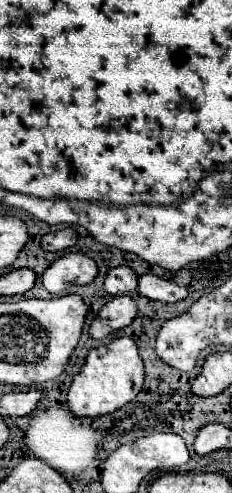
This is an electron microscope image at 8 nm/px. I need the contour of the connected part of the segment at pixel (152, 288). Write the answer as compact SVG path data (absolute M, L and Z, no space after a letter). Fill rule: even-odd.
M141 275L139 277L139 293L149 297L149 299L155 299L155 301L161 301L161 303L177 303L181 299L187 297L187 289L177 285L177 283L171 283L163 277L157 277L157 275Z

